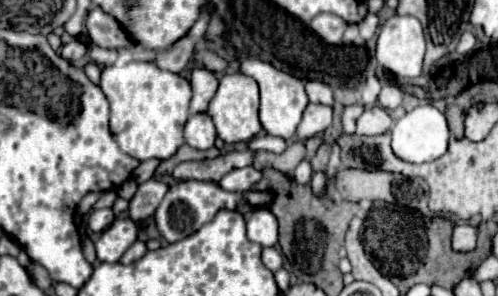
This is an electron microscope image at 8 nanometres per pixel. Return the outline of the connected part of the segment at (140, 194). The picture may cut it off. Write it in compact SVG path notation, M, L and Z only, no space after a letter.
M150 179L146 183L140 183L134 197L130 199L130 207L128 207L130 219L142 221L142 219L148 219L150 215L154 215L162 197L166 195L166 191L168 191L168 185L164 185L158 179Z

